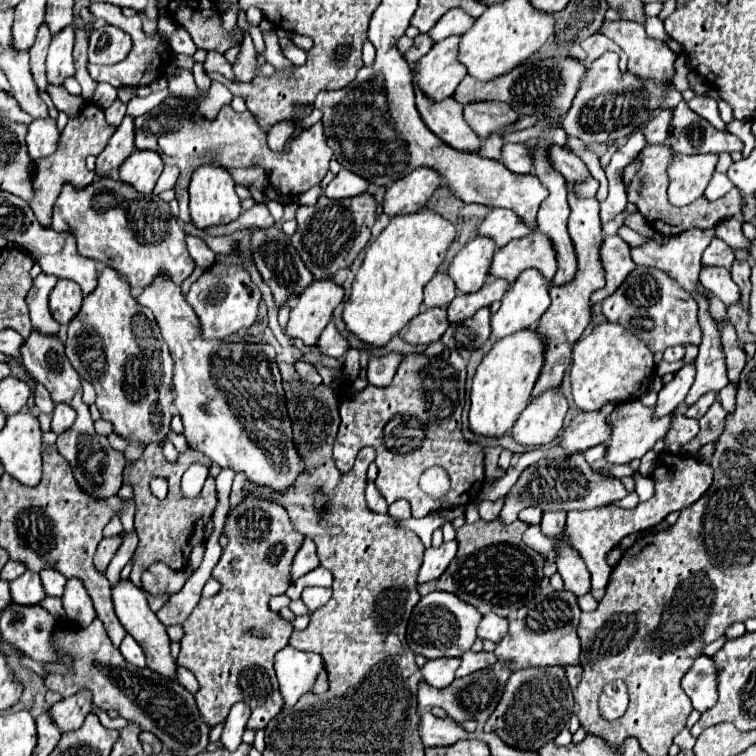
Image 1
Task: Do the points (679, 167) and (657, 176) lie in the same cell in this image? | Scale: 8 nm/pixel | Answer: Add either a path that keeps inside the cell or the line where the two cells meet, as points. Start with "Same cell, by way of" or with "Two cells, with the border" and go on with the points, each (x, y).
Two cells, with the border (674, 153), (667, 167), (669, 178), (668, 202), (675, 207), (686, 207), (703, 196)

